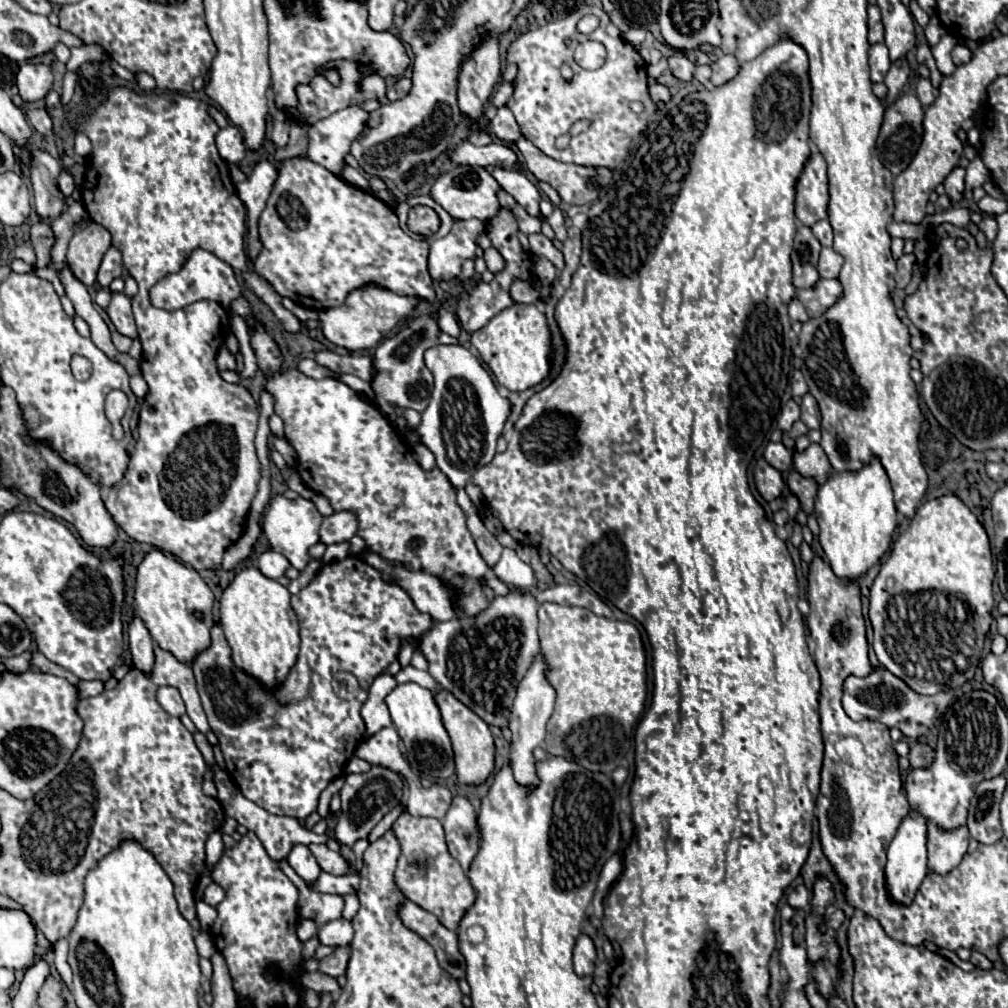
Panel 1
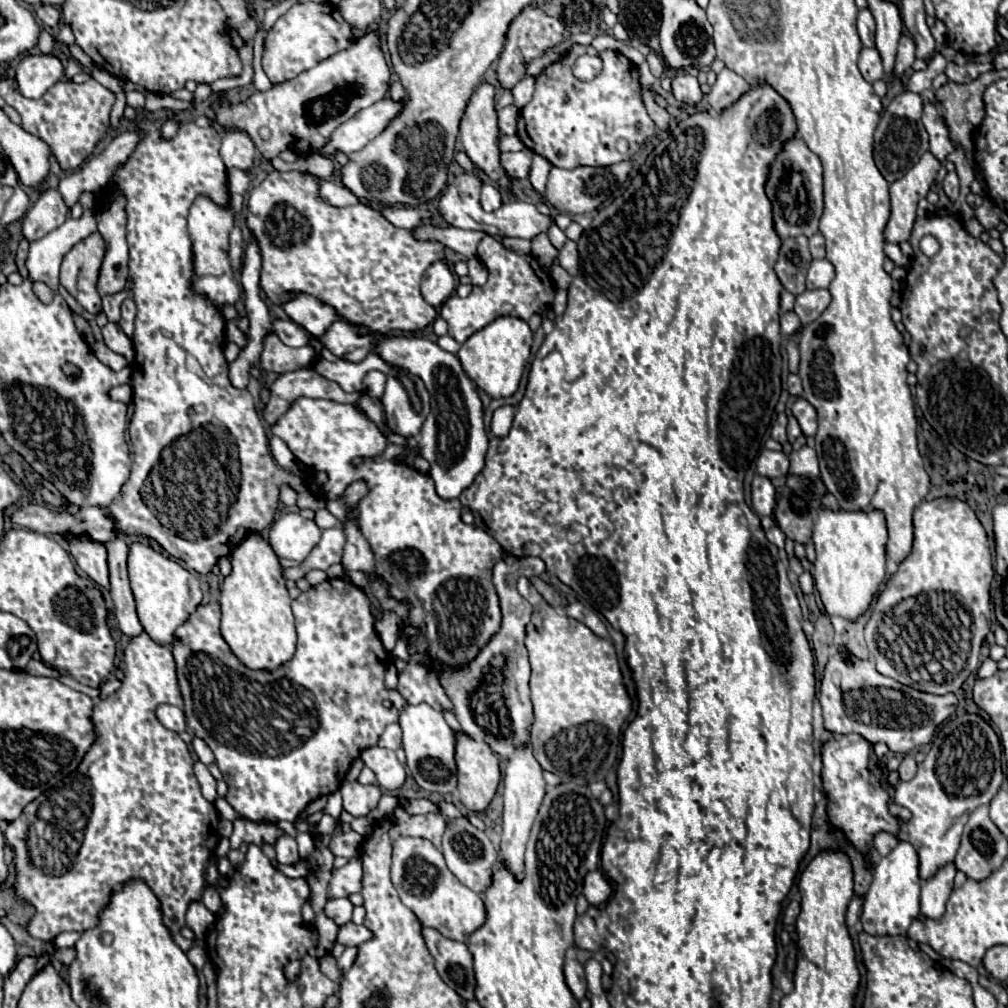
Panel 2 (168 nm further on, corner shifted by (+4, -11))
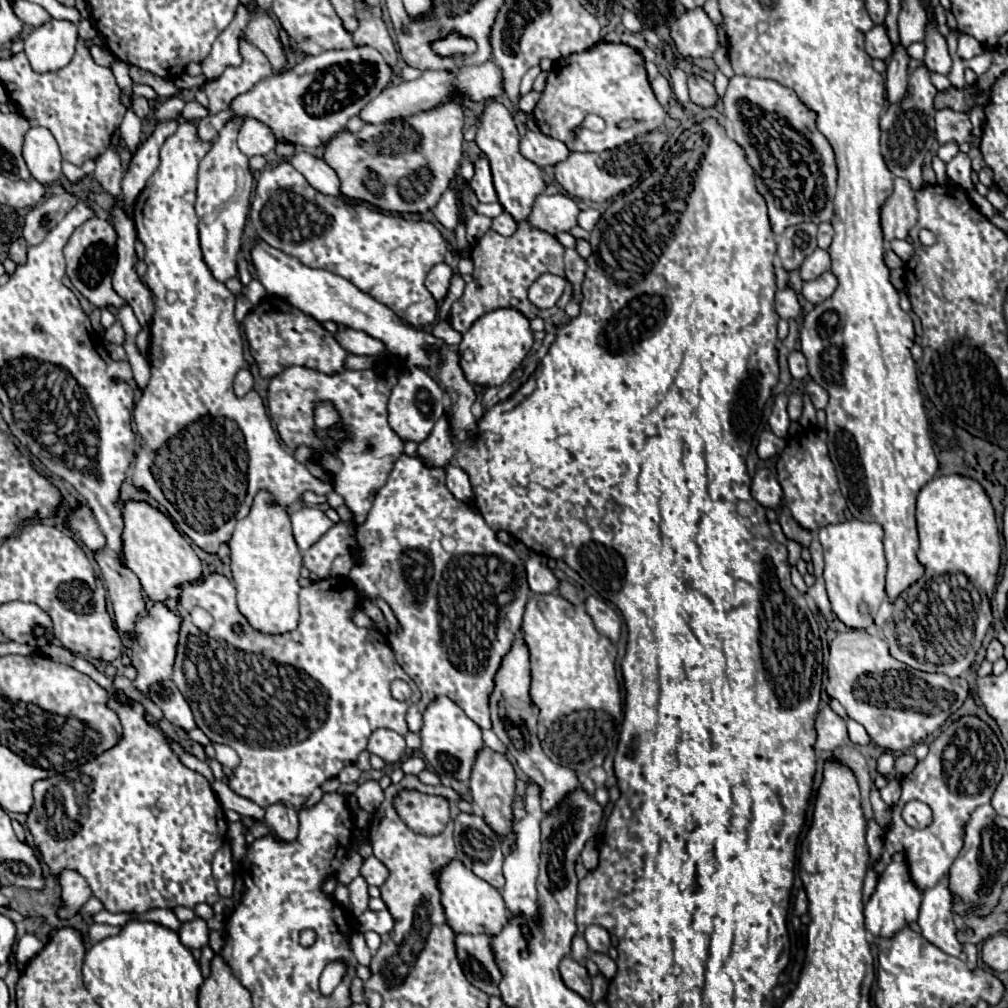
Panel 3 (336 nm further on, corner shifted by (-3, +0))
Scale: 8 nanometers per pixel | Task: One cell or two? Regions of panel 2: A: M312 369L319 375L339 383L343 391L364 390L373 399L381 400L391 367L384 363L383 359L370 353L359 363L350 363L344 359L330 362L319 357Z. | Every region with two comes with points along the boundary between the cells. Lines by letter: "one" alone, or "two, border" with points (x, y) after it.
A: two, border (386, 374), (381, 370), (369, 370), (362, 378), (364, 389)

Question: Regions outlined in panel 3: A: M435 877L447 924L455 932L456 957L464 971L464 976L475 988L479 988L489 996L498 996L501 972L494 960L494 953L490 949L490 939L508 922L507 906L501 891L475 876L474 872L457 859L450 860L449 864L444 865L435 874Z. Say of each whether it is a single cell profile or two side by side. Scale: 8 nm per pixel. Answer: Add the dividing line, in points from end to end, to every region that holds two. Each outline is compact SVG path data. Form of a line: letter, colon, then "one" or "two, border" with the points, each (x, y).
A: two, border (455, 934), (486, 933), (491, 936)

